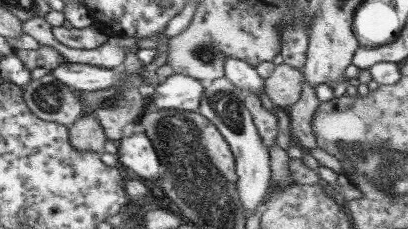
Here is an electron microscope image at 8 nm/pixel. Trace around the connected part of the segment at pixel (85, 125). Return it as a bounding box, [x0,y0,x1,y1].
[70,115,108,154]

